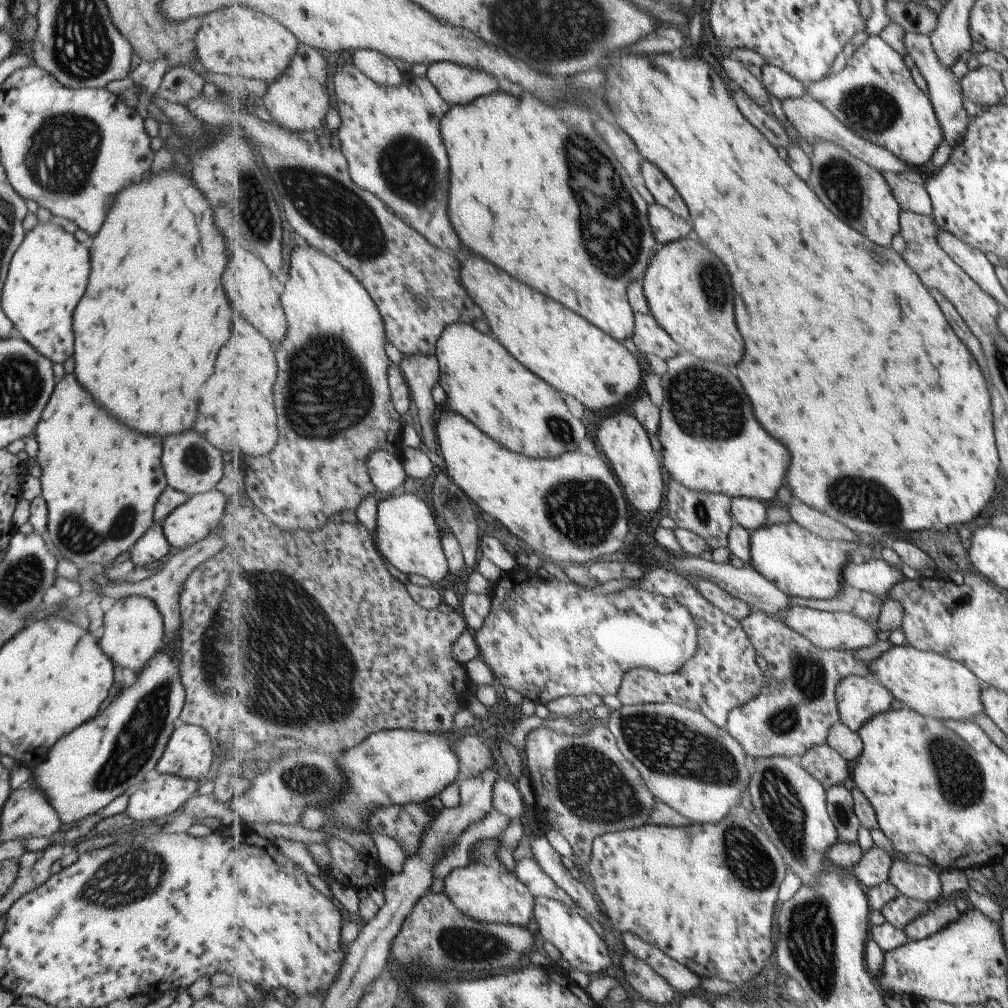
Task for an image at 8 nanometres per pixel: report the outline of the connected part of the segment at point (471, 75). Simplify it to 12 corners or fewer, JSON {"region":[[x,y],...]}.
{"region":[[451,61],[427,76],[451,106],[499,92],[492,74]]}

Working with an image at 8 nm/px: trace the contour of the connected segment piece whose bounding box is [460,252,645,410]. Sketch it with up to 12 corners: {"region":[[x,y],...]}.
{"region":[[471,252],[460,278],[519,362],[591,410],[645,376],[583,315]]}

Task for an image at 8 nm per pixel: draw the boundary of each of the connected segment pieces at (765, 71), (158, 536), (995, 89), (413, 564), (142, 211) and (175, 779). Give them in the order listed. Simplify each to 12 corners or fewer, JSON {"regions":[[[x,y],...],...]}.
{"regions":[[[763,64],[764,87],[779,102],[803,98],[806,85],[779,67]],[[160,524],[134,542],[129,560],[137,568],[159,566],[171,552]],[[980,66],[960,78],[962,95],[977,107],[1007,93],[1000,74]],[[380,496],[374,538],[405,575],[450,572],[425,500]],[[179,170],[91,242],[77,382],[177,434],[233,314],[225,242]],[[158,775],[129,793],[126,814],[159,820],[205,782]]]}

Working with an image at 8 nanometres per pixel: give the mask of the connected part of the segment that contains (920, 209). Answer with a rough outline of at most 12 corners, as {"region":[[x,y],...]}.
{"region":[[883,176],[904,211],[930,214],[932,204],[924,186]]}

